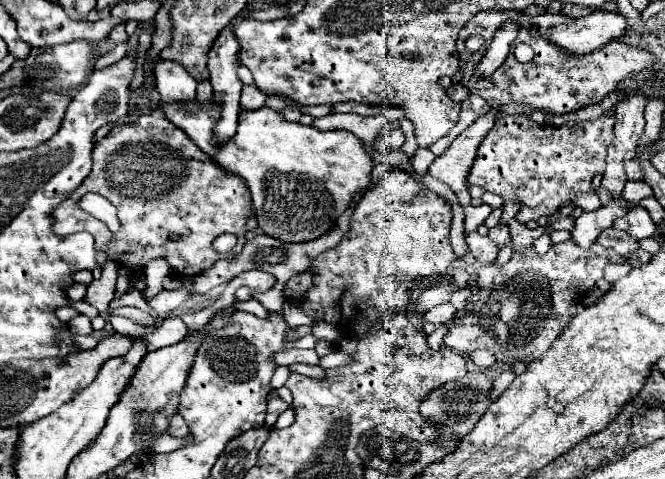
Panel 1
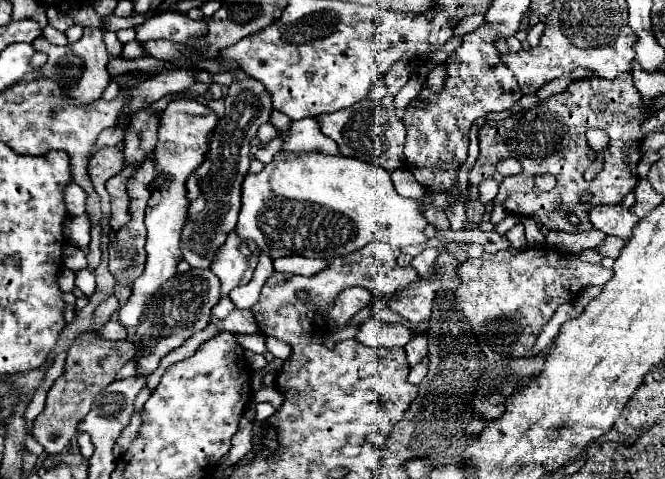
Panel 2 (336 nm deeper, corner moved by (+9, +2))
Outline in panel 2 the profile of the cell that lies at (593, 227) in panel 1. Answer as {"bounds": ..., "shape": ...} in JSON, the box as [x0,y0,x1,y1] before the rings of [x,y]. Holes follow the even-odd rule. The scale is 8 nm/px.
{"bounds":[590,204,638,240],"shape":[[[616,204],[616,206],[594,206],[590,210],[590,220],[592,226],[602,230],[604,234],[612,234],[622,240],[628,240],[632,228],[638,222],[638,216],[632,214],[628,208]]]}

